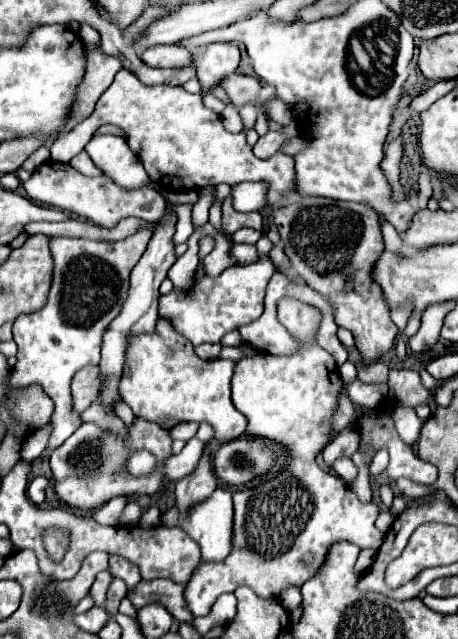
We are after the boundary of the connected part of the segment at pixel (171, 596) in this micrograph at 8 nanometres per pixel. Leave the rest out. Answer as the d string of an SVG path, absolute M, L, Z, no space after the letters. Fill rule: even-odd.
M141 581L133 591L129 591L131 603L141 609L151 603L163 603L167 611L171 611L173 619L179 623L191 623L193 615L187 611L187 605L183 603L183 587L185 583L173 583L173 581Z

